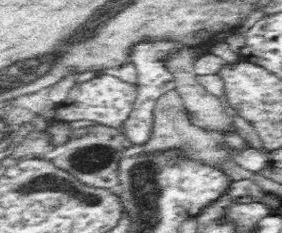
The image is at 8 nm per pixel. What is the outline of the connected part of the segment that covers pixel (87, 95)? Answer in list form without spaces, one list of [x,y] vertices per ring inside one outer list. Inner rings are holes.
[[[104,73],[100,77],[86,81],[86,83],[76,83],[76,87],[70,89],[68,99],[56,107],[54,119],[50,119],[50,121],[70,123],[70,121],[82,121],[84,119],[84,121],[94,121],[96,125],[116,127],[122,131],[122,121],[128,119],[130,111],[136,105],[136,99],[138,99],[138,85],[124,83],[122,79]]]

